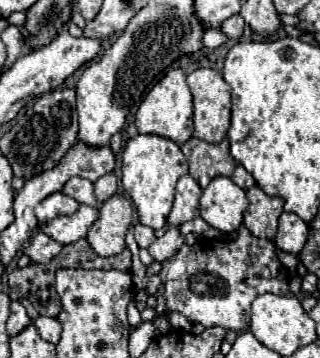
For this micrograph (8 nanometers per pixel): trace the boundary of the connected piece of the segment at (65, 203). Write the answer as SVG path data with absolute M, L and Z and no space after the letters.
M55 192L55 194L51 194L39 202L39 206L35 208L35 214L37 214L39 222L47 222L59 214L75 214L77 208L79 208L77 200L73 200L67 194Z

